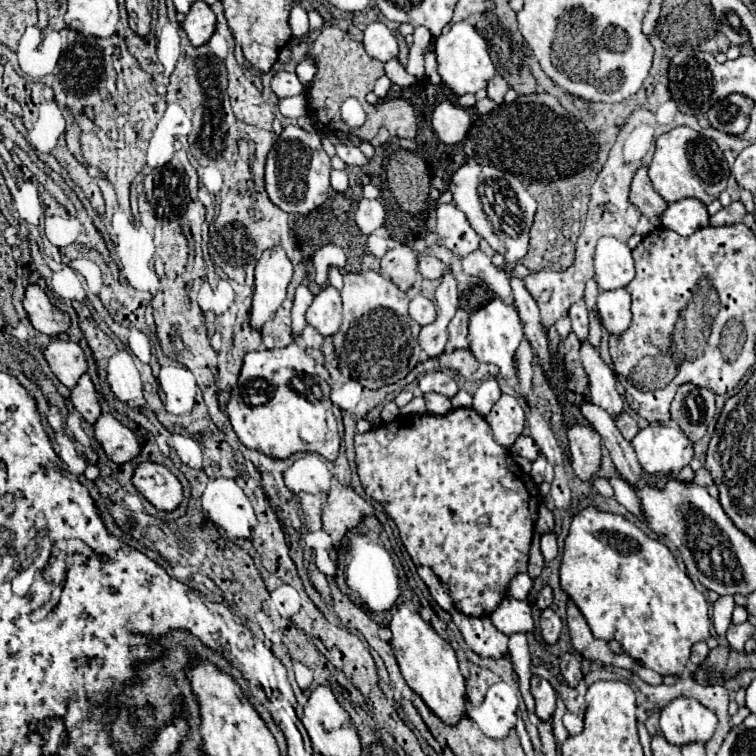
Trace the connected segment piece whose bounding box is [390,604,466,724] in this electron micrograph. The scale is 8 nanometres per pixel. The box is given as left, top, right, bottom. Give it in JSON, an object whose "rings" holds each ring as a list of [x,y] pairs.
{"rings":[[[406,604],[396,606],[390,620],[390,630],[392,630],[390,644],[406,684],[428,704],[428,708],[432,708],[432,712],[436,712],[436,716],[440,716],[446,724],[456,724],[456,720],[464,716],[466,692],[464,692],[464,676],[458,668],[458,660],[450,642],[440,638],[436,630]]]}

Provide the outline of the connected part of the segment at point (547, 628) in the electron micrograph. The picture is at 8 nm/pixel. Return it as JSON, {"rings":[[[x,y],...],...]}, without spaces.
{"rings":[[[550,608],[542,610],[542,616],[540,616],[540,630],[542,630],[542,636],[546,640],[546,644],[554,644],[560,636],[560,630],[562,630],[562,622],[558,618],[558,614]]]}

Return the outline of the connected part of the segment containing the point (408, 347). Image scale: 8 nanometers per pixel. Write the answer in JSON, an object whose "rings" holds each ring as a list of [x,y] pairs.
{"rings":[[[374,270],[344,274],[342,288],[344,322],[334,334],[334,348],[338,354],[338,368],[346,378],[358,380],[368,390],[394,384],[408,376],[408,372],[420,362],[422,348],[418,334],[422,330],[408,314],[410,298],[388,276]]]}

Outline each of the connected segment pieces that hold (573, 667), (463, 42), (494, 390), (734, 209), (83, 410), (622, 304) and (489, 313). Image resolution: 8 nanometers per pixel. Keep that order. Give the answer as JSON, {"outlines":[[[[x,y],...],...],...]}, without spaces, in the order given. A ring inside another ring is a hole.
{"outlines":[[[[572,654],[560,656],[560,672],[566,680],[568,686],[576,686],[582,680],[582,670],[580,670],[580,660],[574,658]]],[[[466,20],[452,24],[452,28],[446,34],[438,36],[434,50],[436,50],[438,74],[442,76],[442,82],[458,96],[464,96],[468,92],[474,94],[478,90],[484,90],[486,84],[496,74],[496,68],[494,68],[494,64],[490,60],[490,54],[488,54],[486,40]]],[[[488,378],[488,380],[484,380],[480,386],[478,386],[478,390],[474,392],[474,410],[480,414],[480,416],[486,416],[490,410],[492,410],[492,406],[496,404],[496,400],[500,398],[500,388],[498,388],[498,382],[494,380],[494,378]]],[[[732,202],[728,208],[722,208],[718,214],[710,218],[710,226],[720,228],[720,226],[734,226],[740,224],[746,214],[746,208],[742,202]]],[[[84,374],[80,378],[80,384],[76,384],[76,388],[72,390],[70,402],[84,416],[84,420],[90,422],[90,424],[96,424],[96,420],[102,414],[98,392],[96,392],[96,388],[94,388],[94,384],[92,384],[92,380],[90,380],[88,374]]],[[[626,288],[600,292],[598,316],[610,334],[620,334],[630,324],[630,292]]],[[[494,298],[490,304],[480,308],[476,314],[470,316],[470,334],[468,334],[468,338],[470,338],[470,350],[478,360],[496,364],[500,368],[500,374],[502,374],[504,380],[514,378],[512,356],[514,356],[520,340],[524,338],[520,316],[518,316],[518,310],[516,310],[514,304],[506,304],[500,298]]]]}

